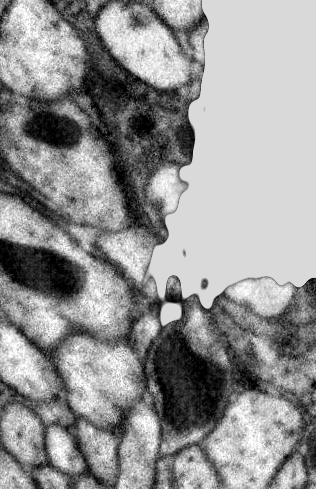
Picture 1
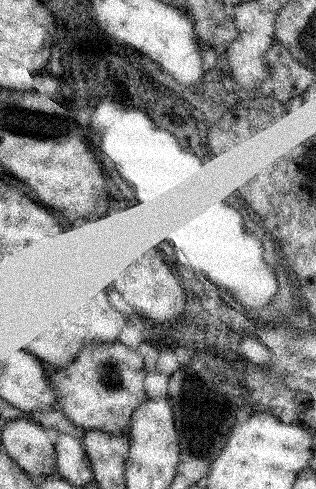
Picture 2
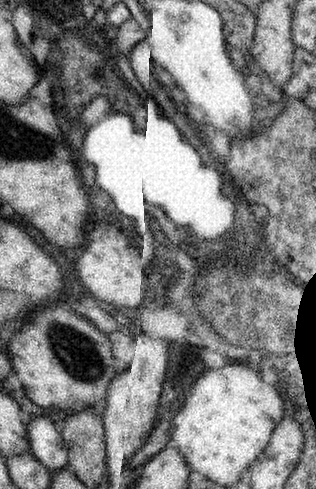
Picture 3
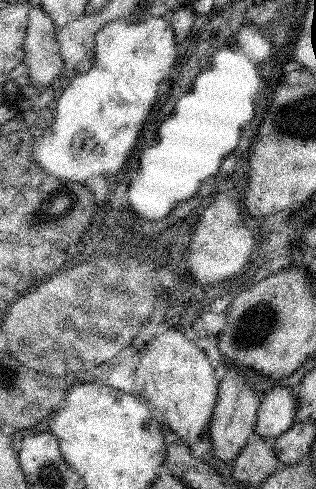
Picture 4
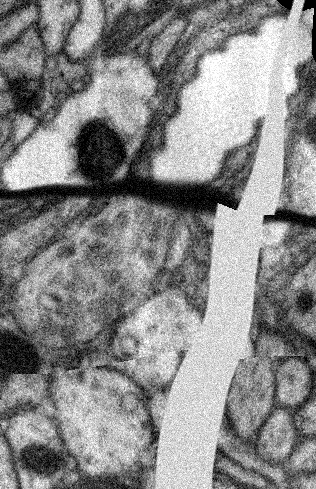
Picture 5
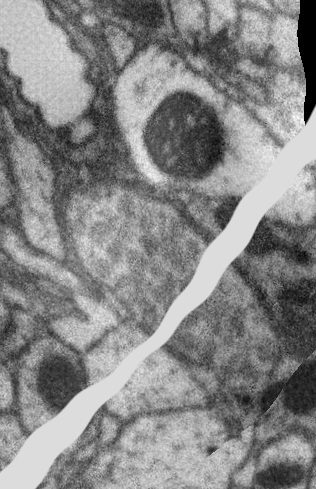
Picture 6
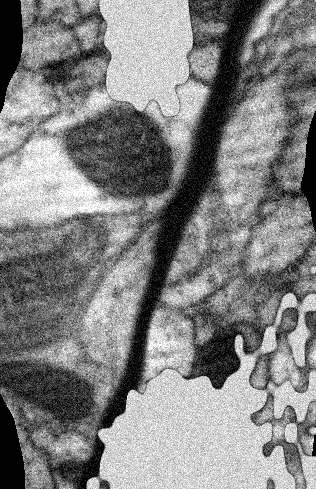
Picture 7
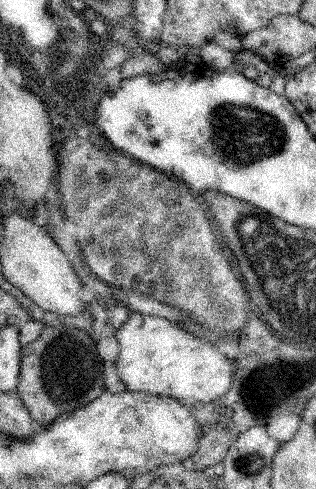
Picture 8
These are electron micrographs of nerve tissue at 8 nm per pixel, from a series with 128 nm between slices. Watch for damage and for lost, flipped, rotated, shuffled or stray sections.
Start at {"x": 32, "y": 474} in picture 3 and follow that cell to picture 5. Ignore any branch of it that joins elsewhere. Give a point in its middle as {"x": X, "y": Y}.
{"x": 314, "y": 415}

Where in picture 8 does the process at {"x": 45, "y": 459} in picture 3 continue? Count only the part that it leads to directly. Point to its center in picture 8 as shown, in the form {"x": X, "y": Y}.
{"x": 4, "y": 354}

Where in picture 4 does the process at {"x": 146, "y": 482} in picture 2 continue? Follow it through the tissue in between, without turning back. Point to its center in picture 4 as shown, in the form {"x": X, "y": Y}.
{"x": 175, "y": 375}

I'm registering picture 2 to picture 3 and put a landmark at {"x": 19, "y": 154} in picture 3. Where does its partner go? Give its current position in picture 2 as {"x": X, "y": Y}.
{"x": 20, "y": 134}

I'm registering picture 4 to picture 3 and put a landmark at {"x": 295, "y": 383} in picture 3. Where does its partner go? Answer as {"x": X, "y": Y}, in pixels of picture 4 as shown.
{"x": 21, "y": 401}

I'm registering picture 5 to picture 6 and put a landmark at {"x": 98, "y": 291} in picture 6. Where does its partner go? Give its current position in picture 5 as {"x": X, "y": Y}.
{"x": 190, "y": 248}

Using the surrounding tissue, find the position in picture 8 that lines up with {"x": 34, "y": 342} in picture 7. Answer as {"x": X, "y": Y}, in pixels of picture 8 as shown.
{"x": 301, "y": 334}

